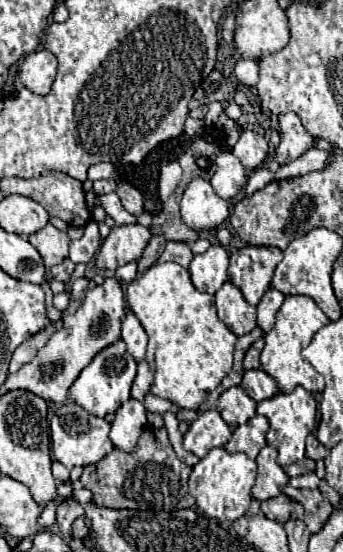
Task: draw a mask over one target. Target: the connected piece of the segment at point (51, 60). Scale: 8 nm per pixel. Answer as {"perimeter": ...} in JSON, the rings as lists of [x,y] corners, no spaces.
{"perimeter":[[[38,49],[24,57],[18,77],[22,85],[32,93],[48,95],[56,79],[56,67],[58,67],[58,59],[50,51]]]}

